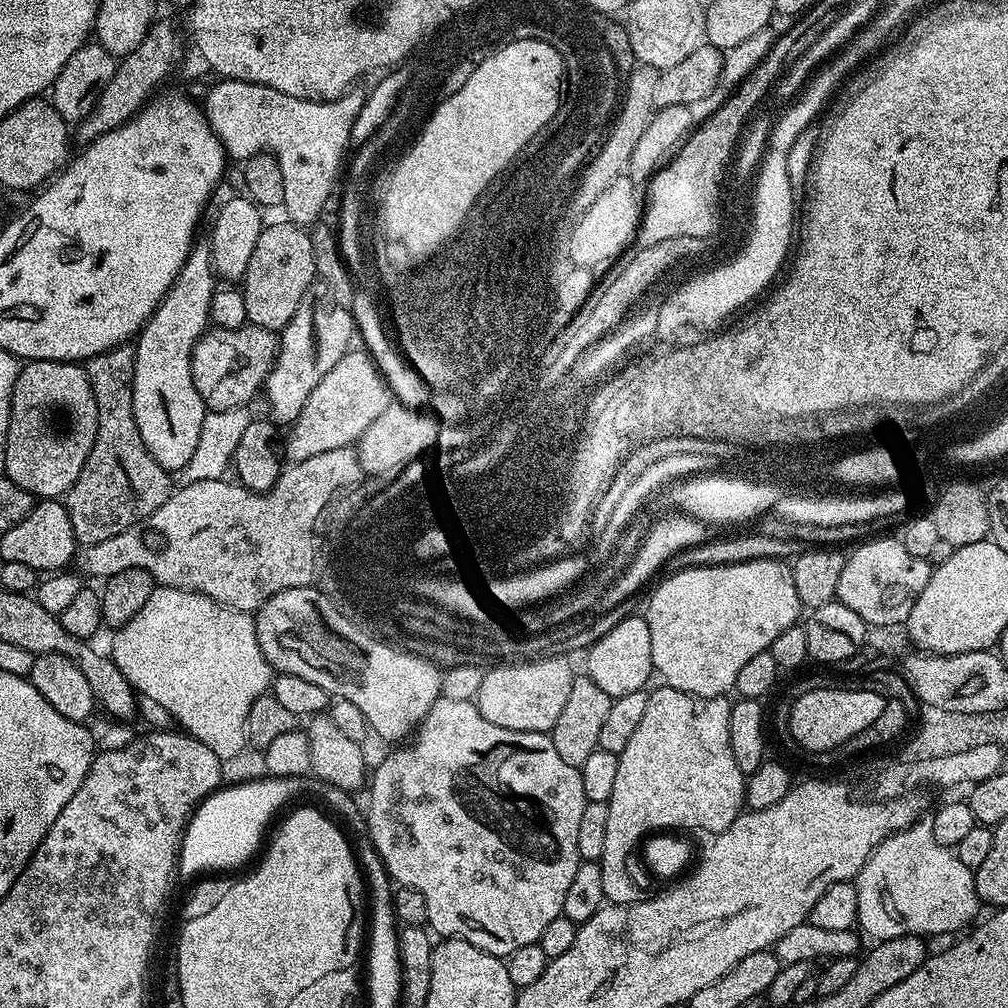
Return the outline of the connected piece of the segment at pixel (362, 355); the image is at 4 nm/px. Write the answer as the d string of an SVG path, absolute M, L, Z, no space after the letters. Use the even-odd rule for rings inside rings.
M364 350L345 352L344 357L316 383L298 418L291 421L288 441L282 444L283 455L288 455L288 460L293 462L357 443L370 422L378 417L385 399L385 381L369 353Z

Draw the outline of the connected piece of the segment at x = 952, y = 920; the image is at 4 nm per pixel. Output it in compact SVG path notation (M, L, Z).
M920 818L915 824L894 832L872 851L866 866L854 881L858 890L858 924L865 928L879 942L899 936L919 936L929 938L939 932L952 932L963 926L967 920L977 919L976 911L982 908L976 896L976 878L973 869L958 862L955 851L943 848L934 838L931 819Z

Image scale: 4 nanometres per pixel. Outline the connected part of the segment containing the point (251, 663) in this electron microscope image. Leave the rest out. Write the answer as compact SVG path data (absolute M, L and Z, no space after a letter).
M153 587L146 606L122 627L115 629L110 658L122 670L132 687L144 698L152 698L164 706L171 719L187 735L202 741L221 762L232 760L246 745L245 728L250 708L259 696L271 689L274 673L258 646L255 619L242 612L242 618L226 628L224 634L218 632L218 620L228 607L214 598L200 592L188 592L185 588Z

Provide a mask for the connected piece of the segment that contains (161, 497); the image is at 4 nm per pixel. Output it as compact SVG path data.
M128 342L100 352L86 361L88 381L98 402L98 434L94 438L90 458L86 458L86 466L82 466L82 474L78 474L78 482L74 482L74 486L66 494L70 522L81 545L106 542L106 538L114 538L114 534L122 534L122 530L143 524L144 519L154 514L158 506L166 503L170 495L169 473L150 454L150 450L146 450L146 442L142 442L142 434L138 434L132 401L132 375L135 365L136 349Z

